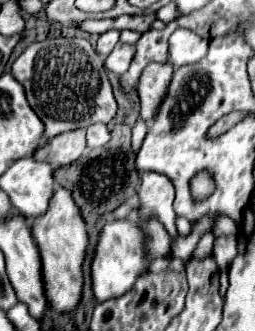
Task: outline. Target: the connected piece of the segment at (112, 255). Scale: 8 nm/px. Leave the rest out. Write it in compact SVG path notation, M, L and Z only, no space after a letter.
M112 220L106 222L100 230L98 244L94 250L90 276L92 276L92 292L96 302L104 302L110 298L122 296L122 292L128 292L134 284L134 280L146 272L148 262L142 254L142 232L132 220Z

